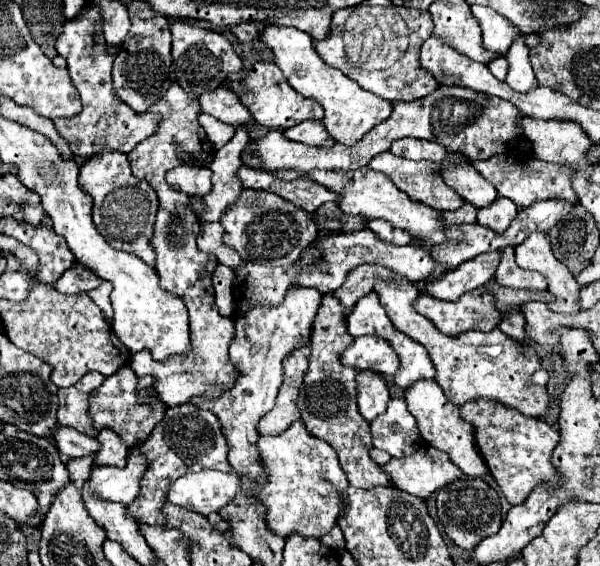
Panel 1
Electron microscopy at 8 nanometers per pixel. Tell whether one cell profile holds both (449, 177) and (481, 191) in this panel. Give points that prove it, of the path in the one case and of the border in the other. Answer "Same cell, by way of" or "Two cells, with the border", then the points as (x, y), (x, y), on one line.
Same cell, by way of (471, 195)

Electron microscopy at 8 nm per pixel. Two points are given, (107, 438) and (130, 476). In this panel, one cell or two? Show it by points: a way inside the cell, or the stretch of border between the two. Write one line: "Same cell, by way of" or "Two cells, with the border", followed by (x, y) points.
Two cells, with the border (94, 466), (124, 468), (124, 466), (128, 463), (128, 458), (130, 457), (130, 450)

